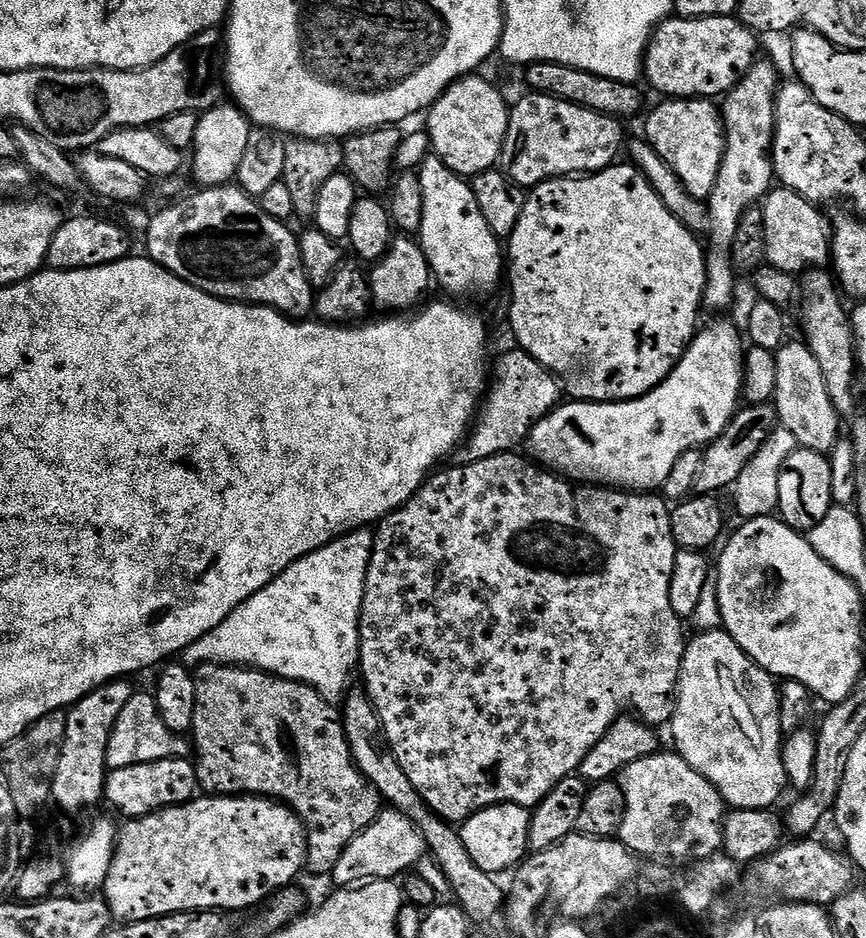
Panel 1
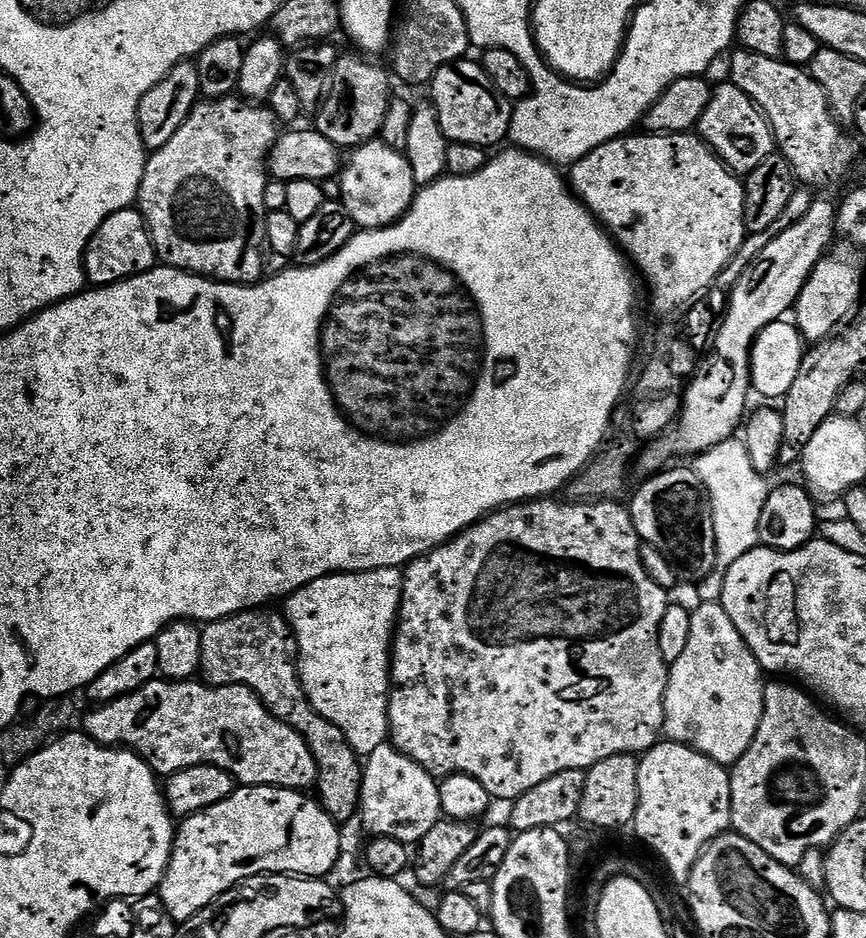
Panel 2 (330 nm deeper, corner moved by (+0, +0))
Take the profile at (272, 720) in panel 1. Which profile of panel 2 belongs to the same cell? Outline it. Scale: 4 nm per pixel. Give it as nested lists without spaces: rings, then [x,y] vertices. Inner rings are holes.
[[[253,610],[250,612],[236,612],[221,620],[214,620],[203,625],[200,637],[202,638],[202,658],[200,672],[207,683],[221,688],[227,684],[241,684],[250,688],[254,695],[268,708],[274,718],[286,722],[303,738],[306,746],[310,746],[310,754],[316,759],[315,791],[318,793],[320,805],[338,822],[345,822],[357,815],[360,806],[360,781],[362,779],[362,760],[355,750],[346,742],[342,730],[334,726],[326,718],[322,718],[312,709],[312,703],[304,688],[300,685],[296,656],[296,641],[292,628],[287,619],[272,610]]]

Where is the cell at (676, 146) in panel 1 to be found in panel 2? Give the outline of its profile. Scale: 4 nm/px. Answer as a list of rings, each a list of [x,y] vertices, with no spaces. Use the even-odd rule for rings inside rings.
[[[731,82],[716,84],[712,89],[712,97],[702,110],[702,118],[698,125],[698,135],[717,156],[720,161],[737,174],[754,171],[768,156],[777,151],[776,139],[768,119],[760,112],[760,107],[753,102],[738,86]]]

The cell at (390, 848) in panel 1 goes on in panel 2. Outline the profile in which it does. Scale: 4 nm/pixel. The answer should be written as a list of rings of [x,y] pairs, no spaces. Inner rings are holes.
[[[391,743],[378,746],[366,757],[360,781],[360,806],[358,820],[364,823],[369,837],[394,838],[409,846],[419,844],[429,830],[442,819],[440,811],[440,786],[437,777],[418,766]]]

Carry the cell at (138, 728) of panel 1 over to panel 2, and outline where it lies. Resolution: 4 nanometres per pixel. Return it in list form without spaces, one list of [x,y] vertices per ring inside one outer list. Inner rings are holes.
[[[195,679],[150,680],[138,690],[93,707],[93,712],[84,716],[82,731],[98,744],[119,746],[135,752],[160,778],[173,776],[175,772],[199,764],[209,764],[229,772],[237,785],[250,788],[308,790],[315,785],[316,759],[310,754],[310,746],[306,746],[303,738],[286,722],[274,718],[274,714],[268,712],[268,708],[250,688],[241,684],[227,684],[218,688],[207,682],[196,683]]]

